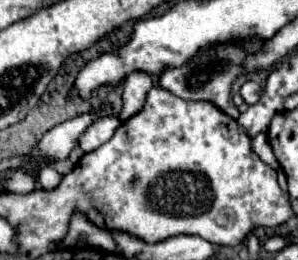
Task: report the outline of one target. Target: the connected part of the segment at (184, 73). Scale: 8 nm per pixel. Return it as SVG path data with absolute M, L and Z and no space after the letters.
M255 38L255 42L251 42L249 48L243 48L243 46L237 46L237 44L219 44L219 46L207 48L203 52L199 52L185 66L165 70L159 76L159 86L169 90L171 94L183 98L183 100L207 100L207 102L213 102L219 110L223 110L231 118L237 118L239 110L233 108L233 106L229 110L229 90L231 90L233 82L243 74L243 66L241 64L243 64L245 54L255 52L261 46L263 46L263 42L259 38Z

